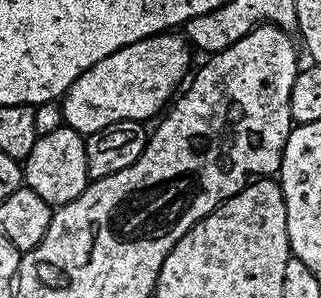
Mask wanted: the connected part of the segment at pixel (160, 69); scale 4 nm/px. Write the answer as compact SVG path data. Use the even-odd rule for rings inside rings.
M176 30L159 32L157 36L142 38L122 46L122 50L114 50L114 54L102 58L102 62L94 62L94 66L87 68L68 87L59 105L63 123L87 138L94 134L94 130L110 126L110 122L148 122L173 99L174 93L189 75L191 54L189 41Z

